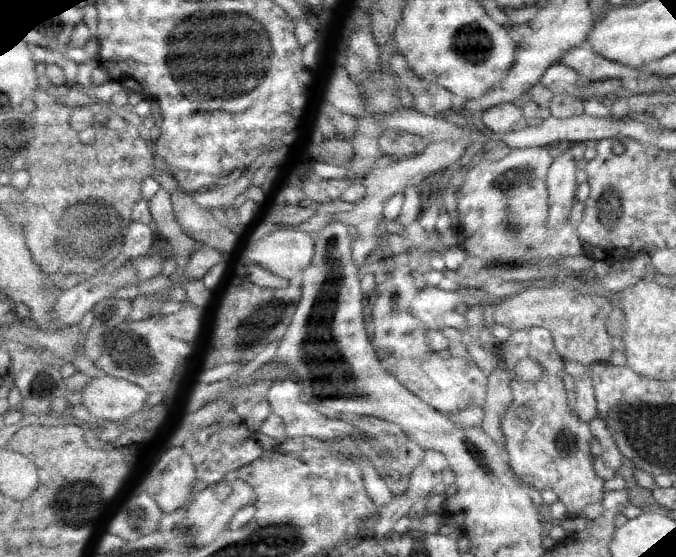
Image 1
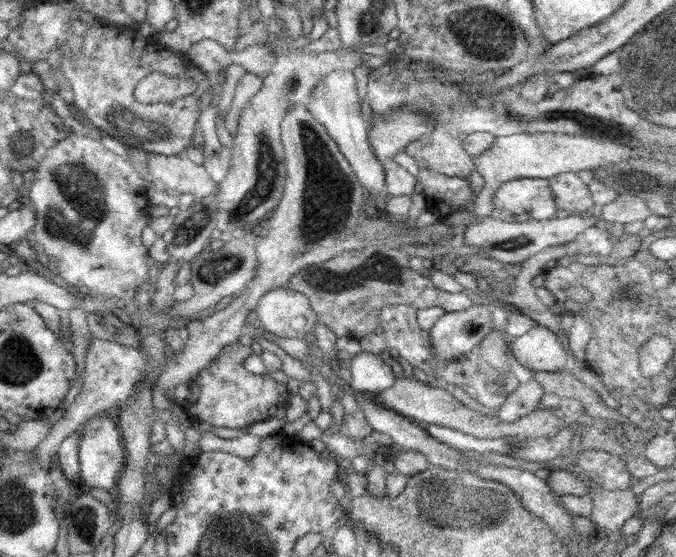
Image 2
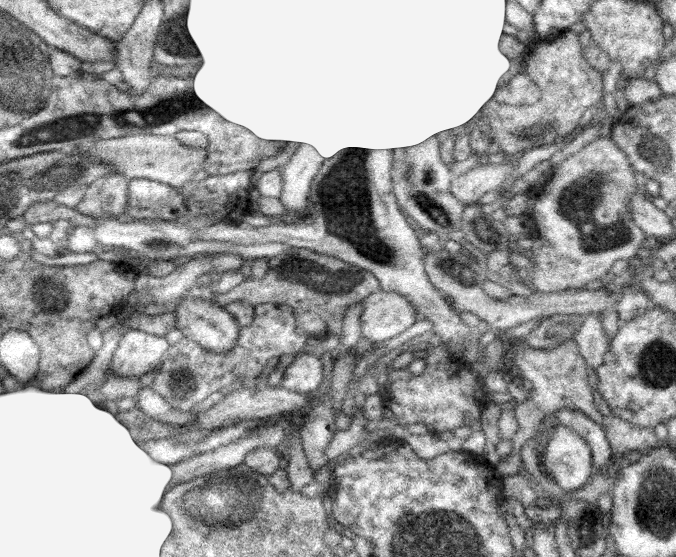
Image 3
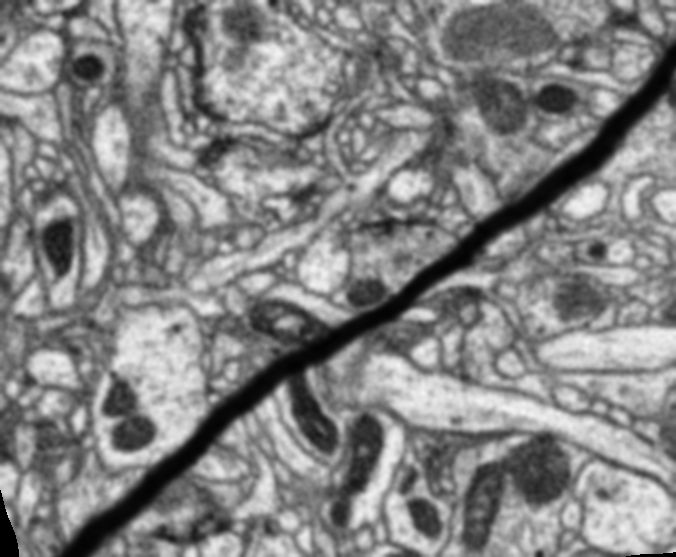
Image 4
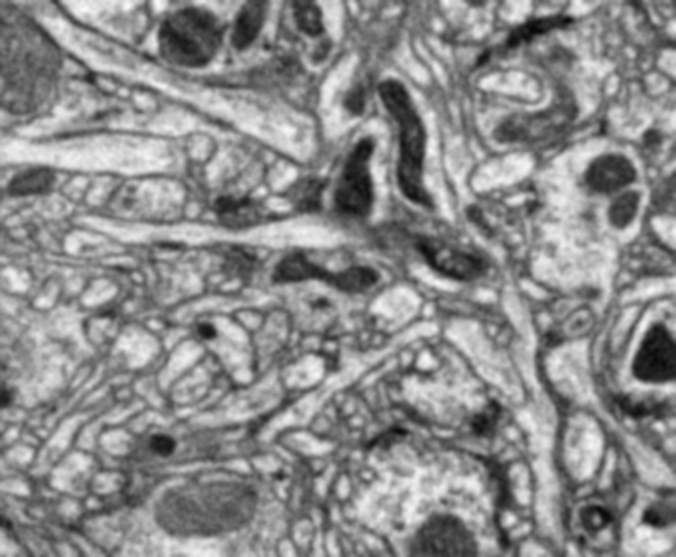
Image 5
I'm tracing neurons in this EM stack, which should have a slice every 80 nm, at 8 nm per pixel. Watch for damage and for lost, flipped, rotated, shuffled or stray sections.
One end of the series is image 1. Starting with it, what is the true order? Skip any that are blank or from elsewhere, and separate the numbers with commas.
1, 3, 2, 5, 4

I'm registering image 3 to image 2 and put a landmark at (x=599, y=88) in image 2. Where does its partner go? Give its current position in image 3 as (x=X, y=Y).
(x=76, y=88)

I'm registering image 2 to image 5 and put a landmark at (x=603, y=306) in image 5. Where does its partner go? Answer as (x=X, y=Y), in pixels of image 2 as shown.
(x=72, y=306)

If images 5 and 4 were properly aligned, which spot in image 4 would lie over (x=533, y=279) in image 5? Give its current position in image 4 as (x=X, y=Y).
(x=197, y=309)

